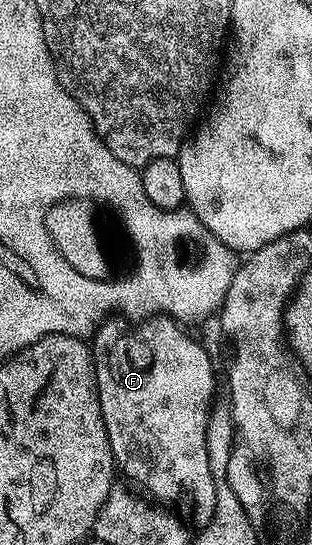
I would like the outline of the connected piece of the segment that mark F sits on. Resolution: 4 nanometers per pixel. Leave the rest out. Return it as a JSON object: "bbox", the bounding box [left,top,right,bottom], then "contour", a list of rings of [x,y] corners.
{"bbox":[93,319,216,525],"contour":[[[147,319],[131,327],[135,329],[122,329],[111,324],[100,325],[94,334],[93,360],[101,415],[105,419],[105,431],[109,435],[116,466],[140,481],[157,497],[165,499],[182,492],[189,493],[195,504],[198,524],[207,525],[216,502],[214,479],[209,471],[209,456],[206,455],[206,427],[213,408],[211,395],[215,391],[216,366],[203,350],[203,345],[194,336],[191,338],[183,330],[186,328],[173,319]]]}

